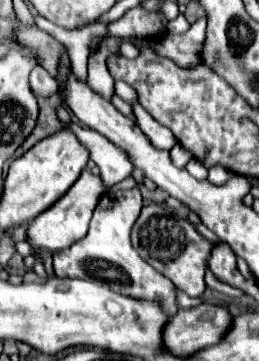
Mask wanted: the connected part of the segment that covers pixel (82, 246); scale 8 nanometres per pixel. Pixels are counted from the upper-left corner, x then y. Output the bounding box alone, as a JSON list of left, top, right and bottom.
[54,168,176,316]

